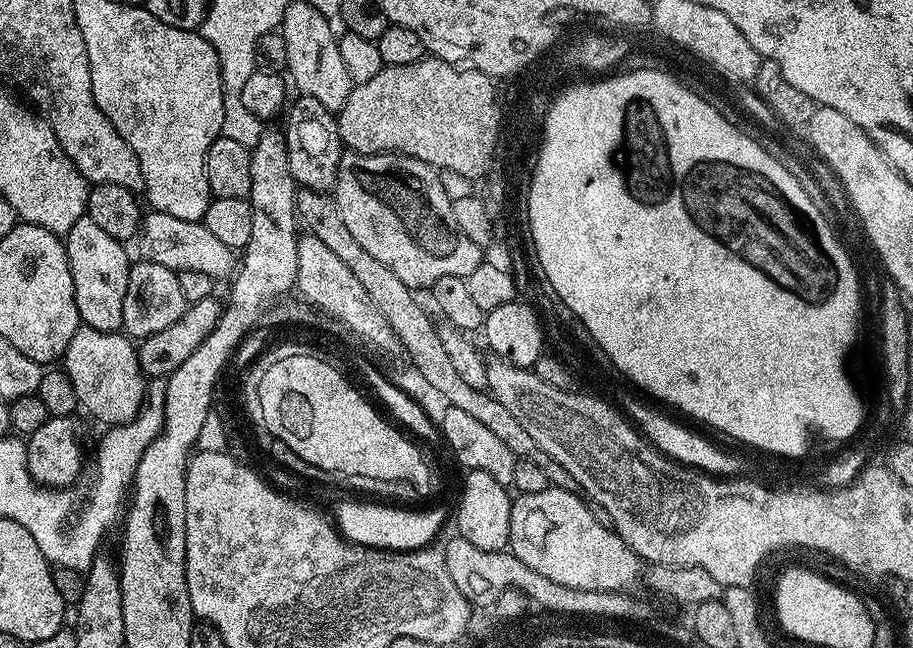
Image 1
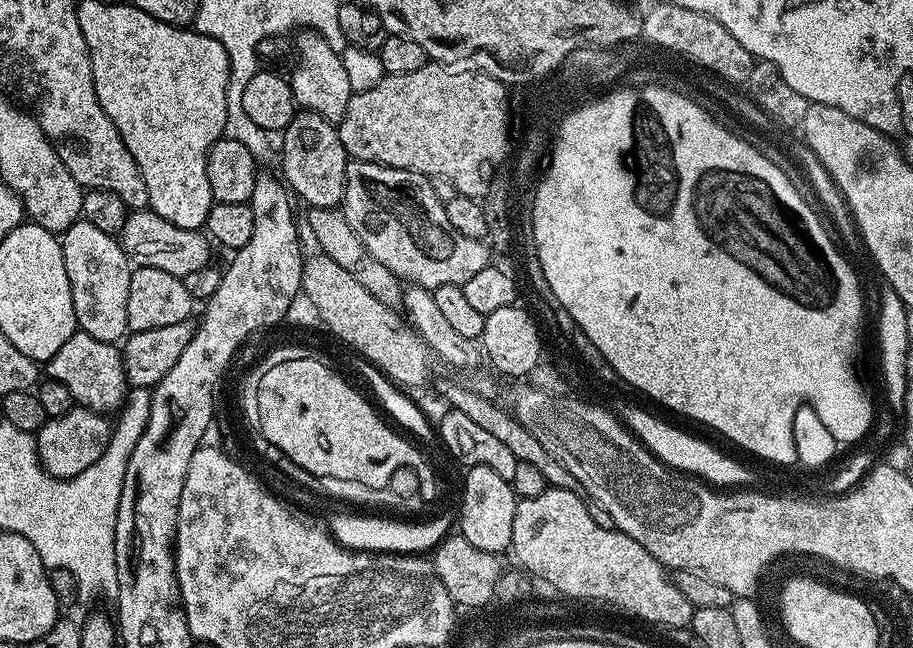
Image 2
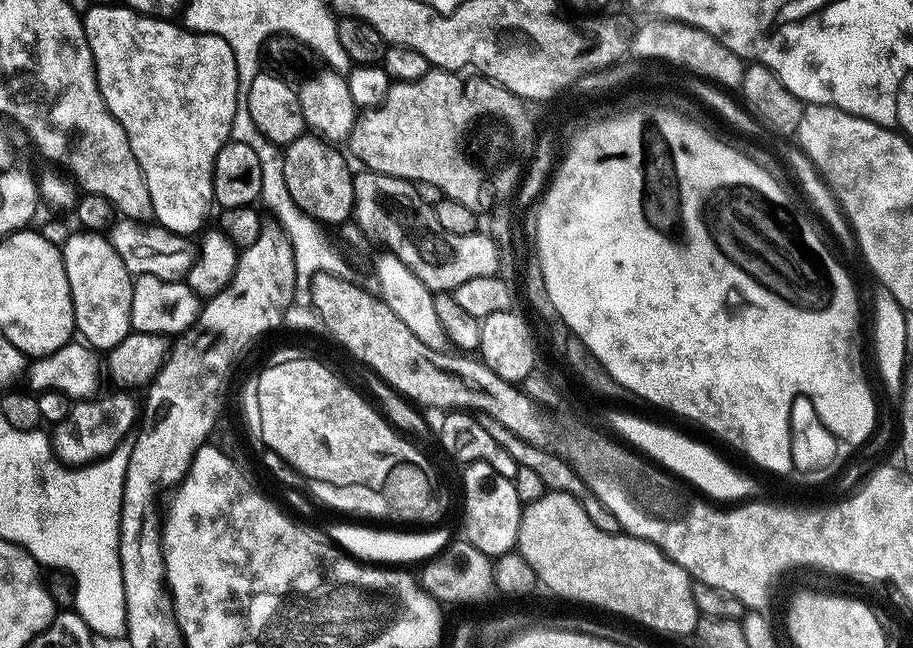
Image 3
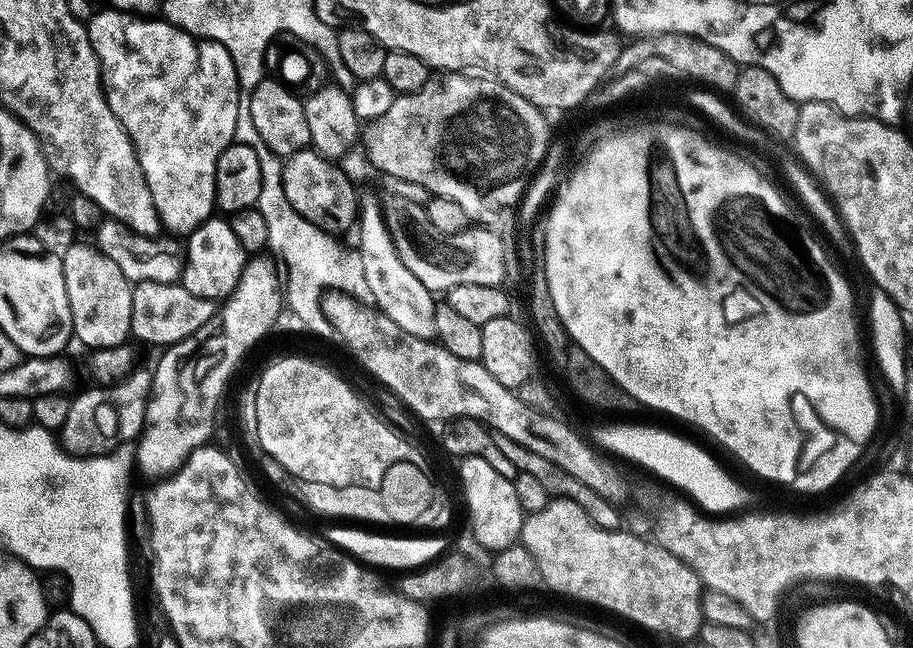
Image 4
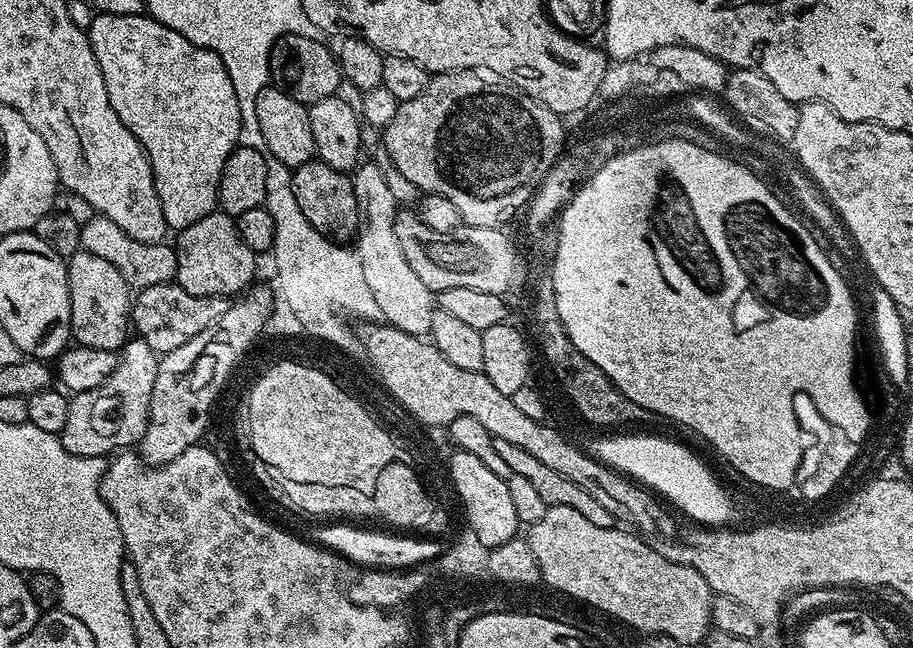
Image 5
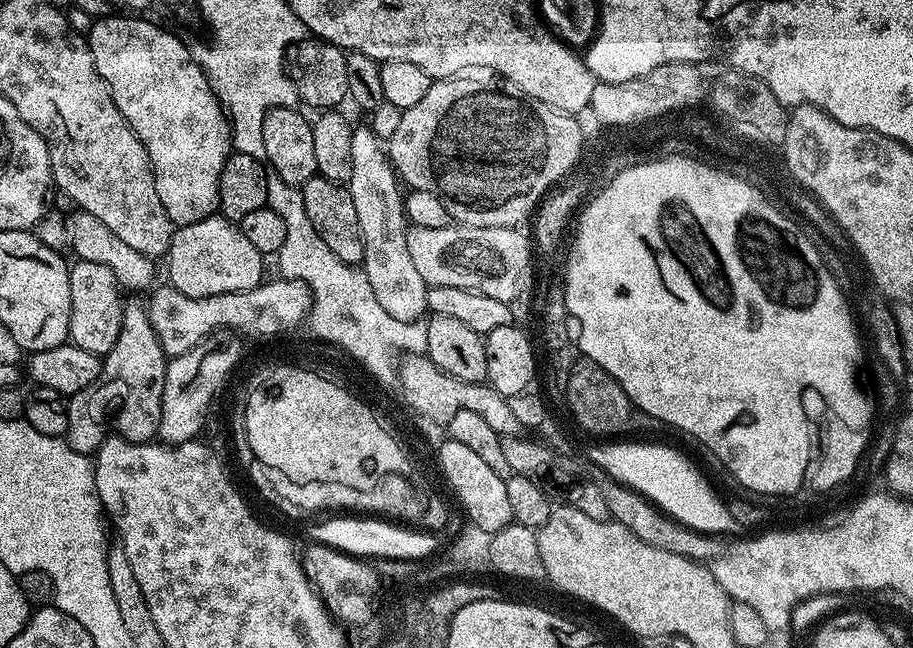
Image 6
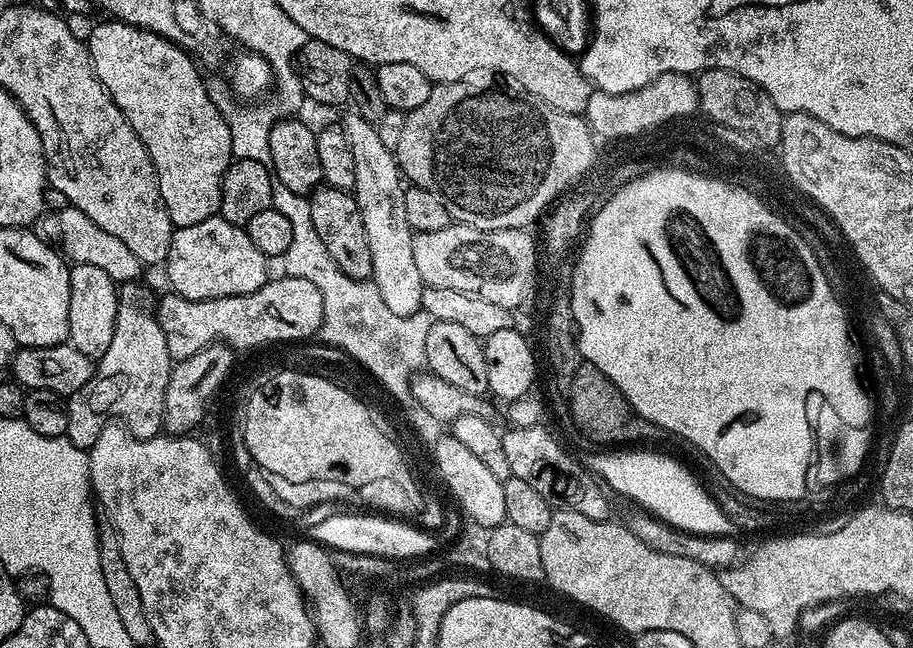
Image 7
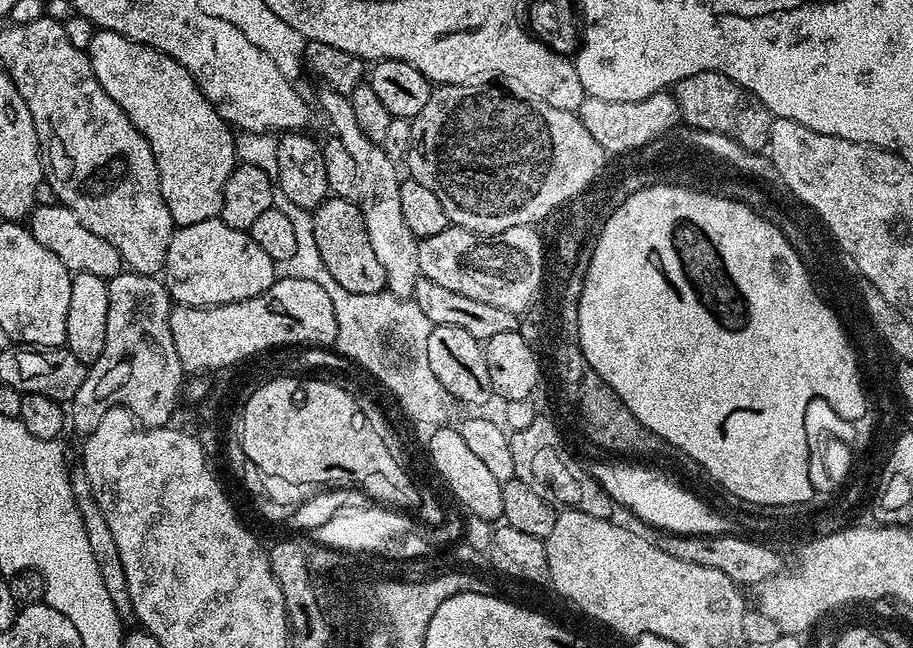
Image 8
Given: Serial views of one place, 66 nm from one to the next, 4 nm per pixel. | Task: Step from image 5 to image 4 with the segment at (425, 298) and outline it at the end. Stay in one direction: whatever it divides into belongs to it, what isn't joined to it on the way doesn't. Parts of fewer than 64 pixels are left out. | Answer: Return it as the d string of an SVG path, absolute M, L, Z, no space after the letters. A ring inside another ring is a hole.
M368 210L361 213L360 248L358 255L363 259L363 272L366 282L370 285L370 292L375 307L380 309L391 321L394 321L408 334L423 340L432 340L436 335L434 310L437 306L435 295L419 282L418 278L406 269L400 255L398 255L393 240L389 236L388 228L384 224L381 213Z

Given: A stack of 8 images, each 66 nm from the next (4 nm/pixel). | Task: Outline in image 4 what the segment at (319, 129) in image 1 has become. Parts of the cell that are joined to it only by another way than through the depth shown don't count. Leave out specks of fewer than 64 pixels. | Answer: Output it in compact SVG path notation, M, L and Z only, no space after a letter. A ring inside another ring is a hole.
M311 147L301 149L293 156L287 157L282 164L282 186L286 190L286 202L306 218L314 226L318 226L323 232L341 234L348 227L355 225L358 220L358 209L356 210L356 188L352 180L336 168L333 161L321 152Z

